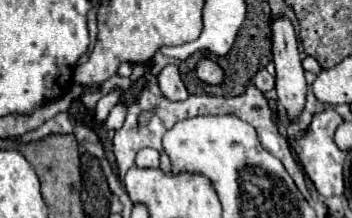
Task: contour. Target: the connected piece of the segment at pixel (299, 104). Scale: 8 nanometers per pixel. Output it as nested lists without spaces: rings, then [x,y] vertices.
[[[272,16],[272,60],[276,66],[276,92],[278,102],[294,118],[304,108],[306,80],[304,68],[296,46],[294,26],[286,16]]]

